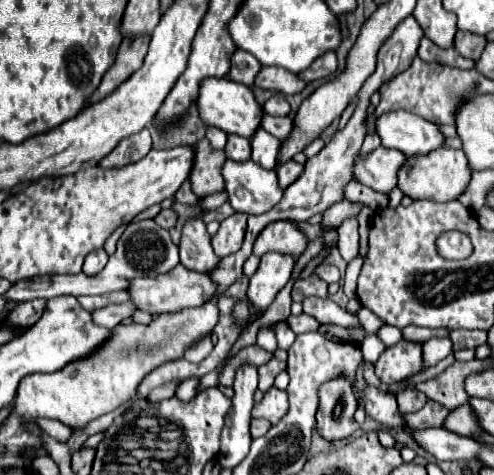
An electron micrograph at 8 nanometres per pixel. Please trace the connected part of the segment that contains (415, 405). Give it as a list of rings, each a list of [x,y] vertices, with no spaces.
[[[407,388],[403,392],[397,394],[397,406],[401,414],[409,414],[409,412],[417,412],[425,406],[427,396],[423,396],[419,390],[415,388]]]

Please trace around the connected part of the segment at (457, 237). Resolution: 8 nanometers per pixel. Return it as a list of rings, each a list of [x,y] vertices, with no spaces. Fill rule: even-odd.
[[[445,232],[437,238],[437,250],[447,260],[463,260],[473,252],[473,246],[465,234]]]

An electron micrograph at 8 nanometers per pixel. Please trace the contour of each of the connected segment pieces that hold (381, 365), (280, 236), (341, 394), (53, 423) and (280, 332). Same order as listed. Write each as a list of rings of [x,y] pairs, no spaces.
[[[403,340],[387,348],[377,360],[375,368],[377,378],[385,384],[393,384],[417,374],[421,370],[421,344]]]
[[[273,222],[255,240],[255,256],[265,252],[283,252],[291,256],[301,256],[305,252],[307,238],[301,234],[293,222]]]
[[[337,376],[321,386],[319,408],[317,408],[317,428],[327,440],[347,438],[357,432],[355,422],[357,398],[347,376]]]
[[[41,418],[37,423],[47,434],[59,441],[67,441],[71,436],[71,429],[58,420]]]
[[[275,324],[275,334],[277,334],[277,342],[281,350],[289,350],[289,346],[295,342],[295,334],[289,330],[287,324]]]

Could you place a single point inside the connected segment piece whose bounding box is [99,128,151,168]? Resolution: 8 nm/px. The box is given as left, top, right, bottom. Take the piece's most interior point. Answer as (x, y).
(133, 148)

